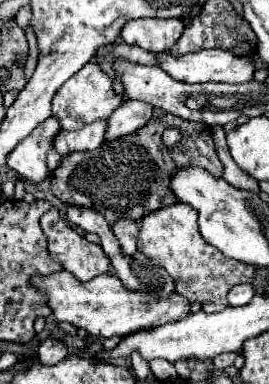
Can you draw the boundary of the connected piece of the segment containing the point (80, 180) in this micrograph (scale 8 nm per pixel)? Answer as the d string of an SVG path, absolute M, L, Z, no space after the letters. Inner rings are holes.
M164 114L154 116L144 128L118 140L106 140L100 148L90 152L72 152L62 158L62 164L52 172L50 190L52 194L70 206L94 208L108 224L116 220L142 220L152 210L164 208L178 202L170 196L168 180L174 170L184 166L202 166L214 176L222 176L222 162L216 156L210 128L200 122L186 122L178 116ZM166 128L180 130L180 142L164 146L162 134Z

